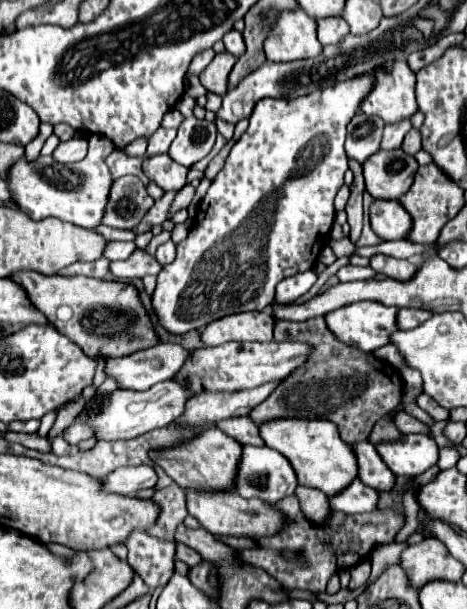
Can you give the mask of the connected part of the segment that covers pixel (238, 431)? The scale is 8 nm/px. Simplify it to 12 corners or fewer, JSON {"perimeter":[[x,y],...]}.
{"perimeter":[[248,416],[216,426],[240,444],[264,446],[258,426]]}

